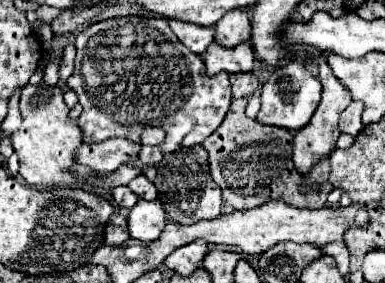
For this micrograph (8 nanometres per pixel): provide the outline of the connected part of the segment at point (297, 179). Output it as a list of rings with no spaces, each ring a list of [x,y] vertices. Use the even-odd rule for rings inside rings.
[[[234,100],[230,106],[230,112],[226,114],[220,128],[210,134],[204,140],[204,146],[210,154],[210,174],[212,180],[222,188],[222,212],[236,212],[260,206],[264,202],[282,200],[296,208],[322,208],[326,204],[328,194],[334,190],[328,184],[328,170],[330,160],[328,156],[314,164],[310,174],[300,174],[294,168],[292,162],[292,132],[278,128],[278,126],[266,126],[260,124],[256,118],[248,118],[244,114],[248,100]],[[306,184],[318,184],[320,190],[304,196],[300,192]]]

